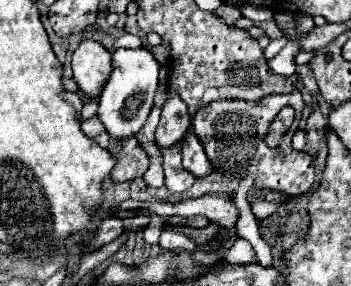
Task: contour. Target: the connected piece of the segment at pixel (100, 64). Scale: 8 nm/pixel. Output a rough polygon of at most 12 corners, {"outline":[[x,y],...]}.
{"outline":[[93,39],[73,51],[73,79],[97,97],[111,73],[111,53]]}

